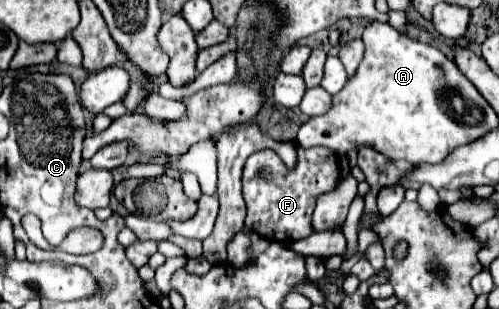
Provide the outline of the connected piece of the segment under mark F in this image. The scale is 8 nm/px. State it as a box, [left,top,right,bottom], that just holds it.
[242,143,340,243]

